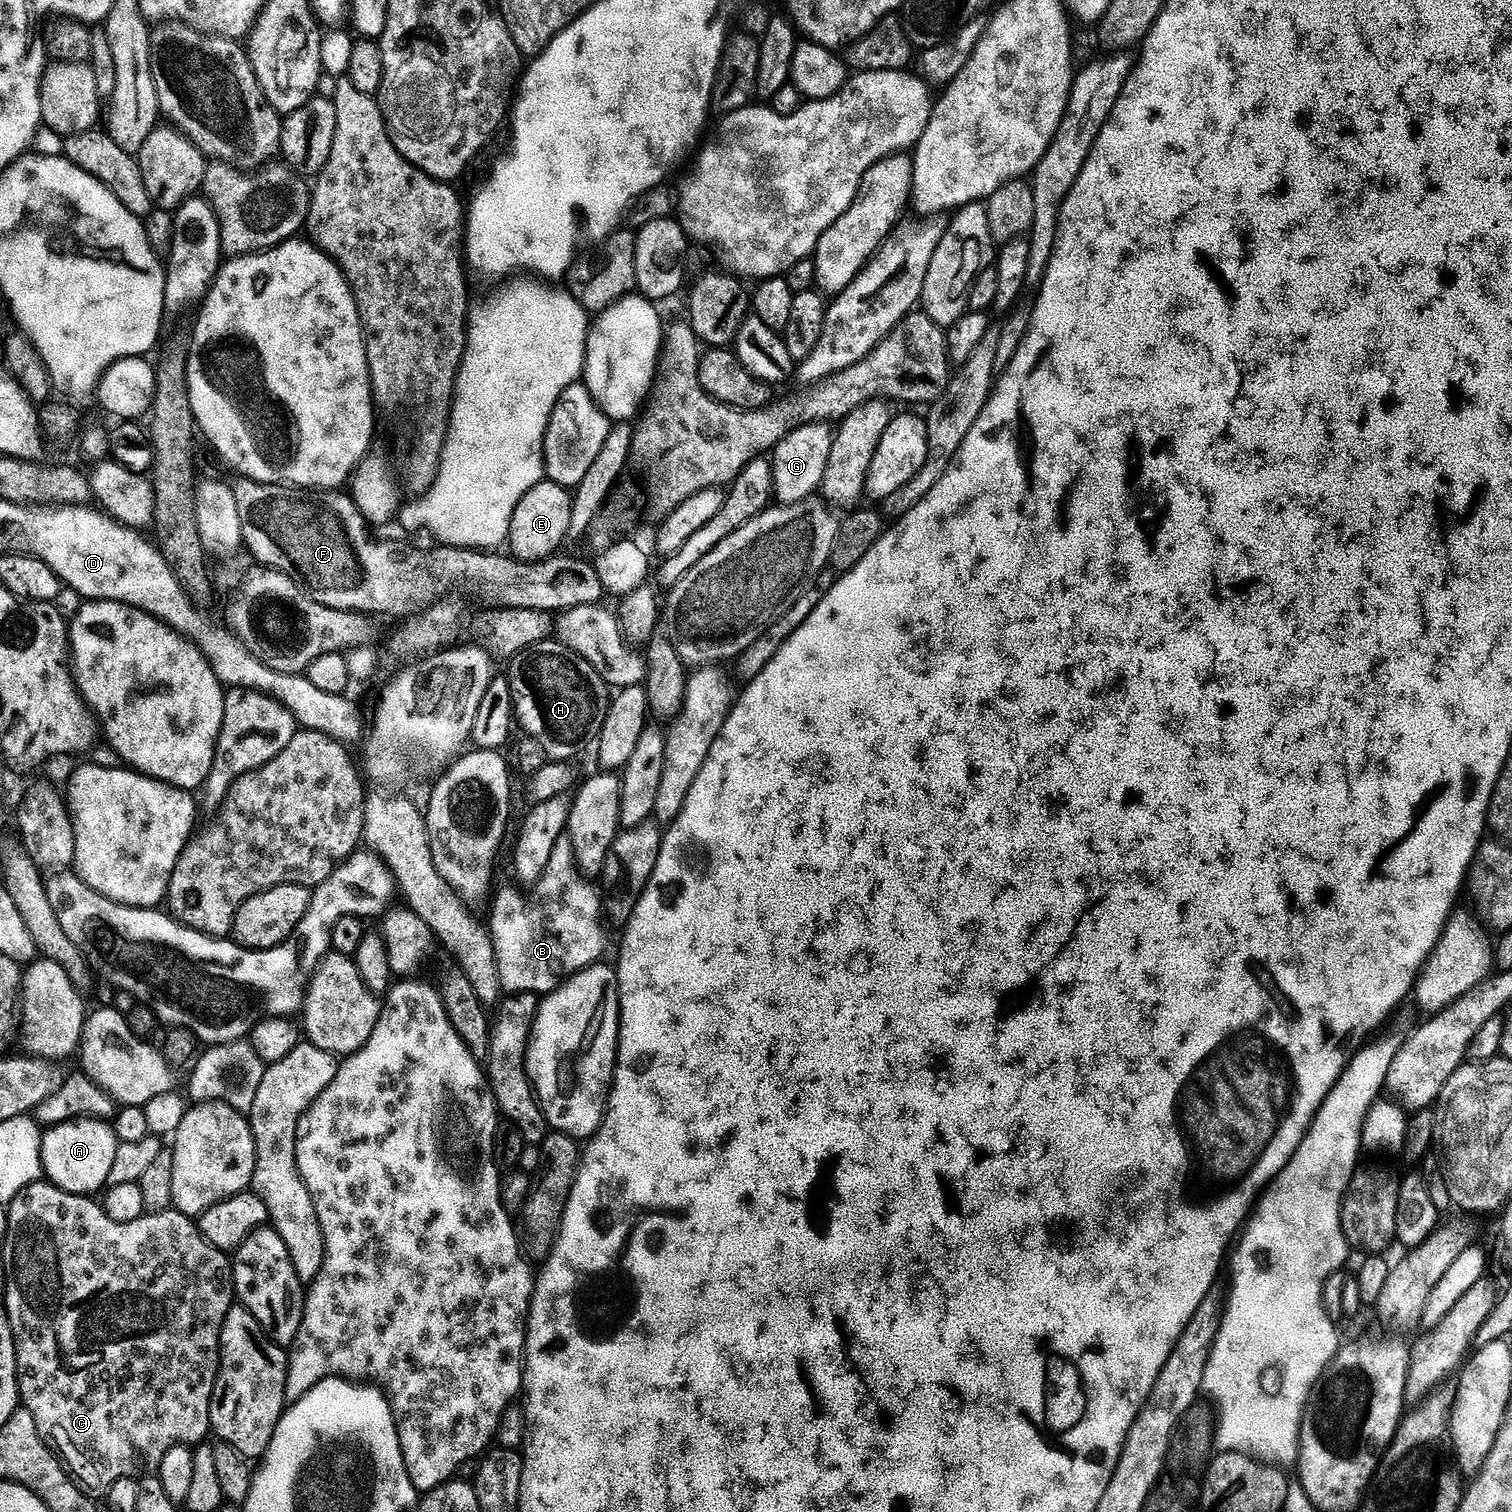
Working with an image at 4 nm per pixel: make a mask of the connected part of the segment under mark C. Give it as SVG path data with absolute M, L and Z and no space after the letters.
M37 1182L29 1185L28 1188L22 1189L12 1202L7 1205L8 1229L2 1238L2 1244L4 1244L2 1270L10 1270L12 1266L24 1266L24 1298L2 1298L2 1307L8 1311L8 1314L14 1314L14 1312L20 1314L20 1312L24 1312L22 1318L20 1316L16 1318L16 1320L24 1320L24 1356L16 1356L16 1381L20 1387L20 1403L23 1411L29 1412L32 1415L38 1434L44 1439L44 1443L59 1456L60 1462L67 1468L69 1476L81 1488L89 1493L97 1494L96 1492L103 1493L109 1486L119 1480L136 1480L137 1478L141 1478L140 1476L146 1475L147 1472L155 1473L159 1469L162 1458L166 1458L166 1454L172 1448L200 1446L207 1441L204 1439L210 1436L212 1432L212 1423L210 1422L212 1391L216 1385L216 1374L220 1371L220 1335L222 1334L222 1326L226 1322L226 1314L234 1307L234 1285L232 1283L232 1266L229 1257L205 1242L204 1235L200 1233L197 1221L193 1217L184 1216L175 1210L169 1210L167 1212L145 1214L134 1222L114 1222L114 1218L110 1218L104 1213L103 1203L96 1201L95 1204L94 1201L95 1199L92 1196L75 1196L51 1182Z

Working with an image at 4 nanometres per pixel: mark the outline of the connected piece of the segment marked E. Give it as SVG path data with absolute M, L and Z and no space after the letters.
M543 479L538 486L534 486L518 502L514 510L514 518L510 518L510 530L508 531L507 547L515 559L523 560L526 564L538 564L542 560L551 560L553 556L561 551L560 548L568 540L568 531L570 530L570 518L573 502L573 493L569 489L558 486L553 480Z

